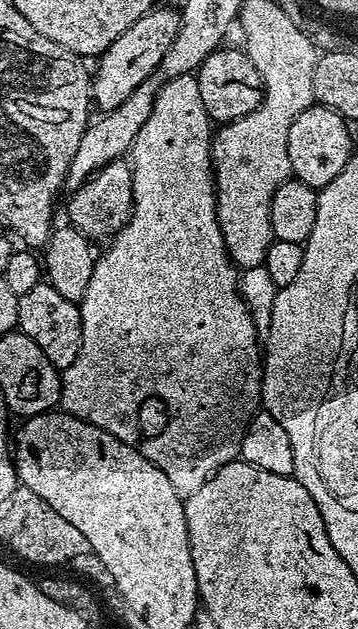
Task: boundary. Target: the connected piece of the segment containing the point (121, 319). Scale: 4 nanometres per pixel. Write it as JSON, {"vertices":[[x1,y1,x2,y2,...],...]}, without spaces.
{"vertices":[[194,75,178,76,167,80,159,89,155,98,153,114,149,114,149,122,141,126,141,134,131,143,129,167,131,169,131,216,120,226,119,231,110,237,107,249,98,253,92,270,92,277,85,287,82,299,78,301,81,314,81,342,79,353,73,366,62,369,61,387,59,389,59,404,62,411,70,416,81,418,126,444,132,443,137,429,135,419,141,402,147,396,159,396,165,402,171,417,161,434,150,437,147,445,142,445,143,455,148,456,153,463,169,478,173,490,186,498,193,495,205,484,211,475,221,466,231,464,240,459,239,447,243,441,243,431,251,421,254,413,261,408,261,332,256,328,249,310,239,293,239,272,235,263,229,258,225,242,221,238,221,226,217,222,215,209,215,174,211,171,211,137,213,121,207,115,205,102,201,102,201,90,198,79]]}

